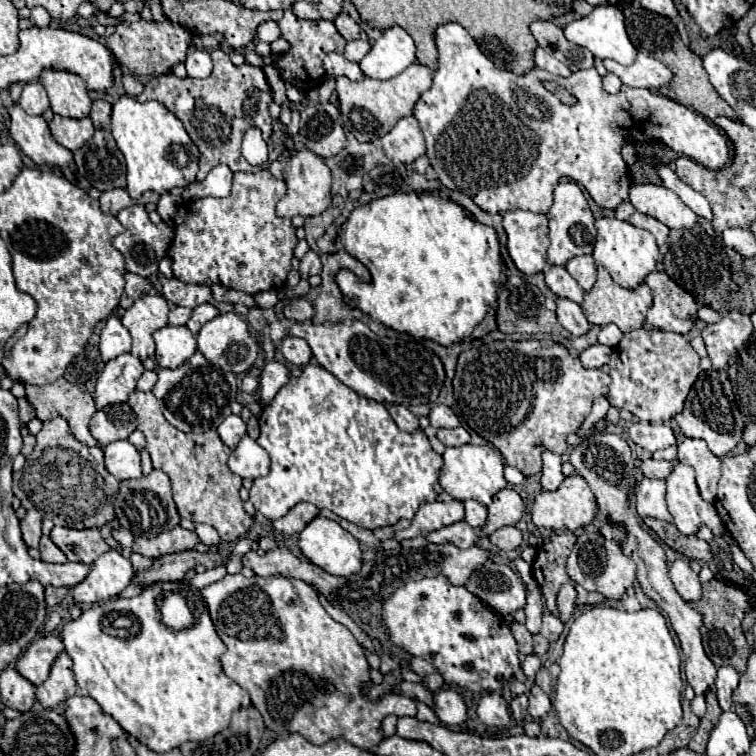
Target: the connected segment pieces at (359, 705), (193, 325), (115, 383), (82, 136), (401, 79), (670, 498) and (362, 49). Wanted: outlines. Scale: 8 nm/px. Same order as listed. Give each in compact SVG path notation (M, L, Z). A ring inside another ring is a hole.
M237 573L225 575L225 579L203 587L201 595L209 607L217 635L227 647L227 651L221 655L223 671L249 693L251 705L261 713L267 729L281 735L301 733L315 745L323 745L333 737L345 737L349 743L361 749L375 751L383 741L383 717L417 715L413 699L405 695L383 695L377 701L371 701L367 693L363 693L365 689L373 687L365 651L355 641L353 633L323 609L313 587L307 587L307 593L301 597L293 581L283 575L247 579Z
M211 303L197 305L197 307L193 309L191 319L187 321L187 329L189 329L191 333L197 333L197 331L201 329L201 325L203 325L203 323L211 321L211 319L213 319L213 317L217 317L217 315L219 315L219 309L217 309L215 305L211 305Z
M129 353L109 361L97 379L95 389L97 409L103 409L111 403L127 401L129 395L135 391L137 379L143 375L143 371L145 371L143 363Z
M61 115L53 117L53 121L49 123L49 129L51 129L51 137L69 151L79 149L95 131L89 117L71 119Z
M411 63L403 73L399 73L393 79L379 81L365 77L361 81L351 81L347 77L337 77L335 91L339 99L343 129L353 133L357 141L373 141L383 137L401 117L407 117L413 113L413 105L419 99L419 95L431 87L431 69L421 63Z
M673 461L673 471L665 481L667 481L667 507L669 513L673 515L673 523L681 533L691 535L699 529L699 525L707 525L713 533L721 535L723 523L715 507L701 499L691 465Z
M349 41L347 45L345 45L345 51L343 51L343 55L349 59L349 61L355 61L355 63L359 63L363 57L365 57L365 53L371 49L371 45L369 45L369 41Z

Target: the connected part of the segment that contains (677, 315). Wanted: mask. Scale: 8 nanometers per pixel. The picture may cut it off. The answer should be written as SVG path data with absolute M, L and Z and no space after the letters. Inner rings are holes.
M653 271L647 275L645 283L653 291L653 305L647 311L647 323L663 331L675 331L681 335L689 333L693 327L693 315L701 305L671 281L667 273Z

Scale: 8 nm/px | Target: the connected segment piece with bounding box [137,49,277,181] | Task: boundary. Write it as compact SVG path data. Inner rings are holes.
M221 49L211 51L211 59L213 59L213 73L205 79L179 79L173 73L163 73L163 75L155 75L145 83L145 91L137 97L139 101L147 101L147 99L155 99L159 103L163 103L173 115L177 115L189 137L193 139L193 143L199 147L199 171L197 171L197 181L203 181L205 175L219 163L227 165L231 171L247 171L247 173L255 173L259 169L267 169L271 165L273 159L277 159L277 155L273 153L271 147L271 115L269 115L269 101L271 101L271 89L265 81L265 73L259 67L251 67L251 65L241 65L235 67L229 61L229 55ZM257 89L259 91L259 101L255 105L255 113L253 115L243 115L243 103L249 97L249 91ZM249 125L257 125L263 131L263 139L269 143L269 161L263 163L261 167L253 167L245 161L245 157L241 155L241 139L243 133L247 131Z

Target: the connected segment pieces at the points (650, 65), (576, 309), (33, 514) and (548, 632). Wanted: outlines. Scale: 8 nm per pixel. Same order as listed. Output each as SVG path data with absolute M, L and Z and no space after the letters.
M637 53L635 61L631 65L619 65L611 59L605 59L605 69L615 73L625 85L629 87L645 87L645 89L659 89L661 85L667 85L673 77L673 73L659 63L657 59L653 59L651 55L645 53Z
M557 297L557 319L559 323L571 333L571 335L585 335L589 331L589 323L587 323L587 317L583 315L581 307L573 301L567 301L563 297Z
M29 509L25 519L21 521L21 533L27 547L39 549L39 537L41 537L41 513L37 509Z
M545 611L545 615L543 615L541 635L543 635L543 637L547 637L549 641L557 641L557 639L559 639L559 635L561 635L561 631L563 631L563 621L561 621L557 615L553 615L553 613Z

